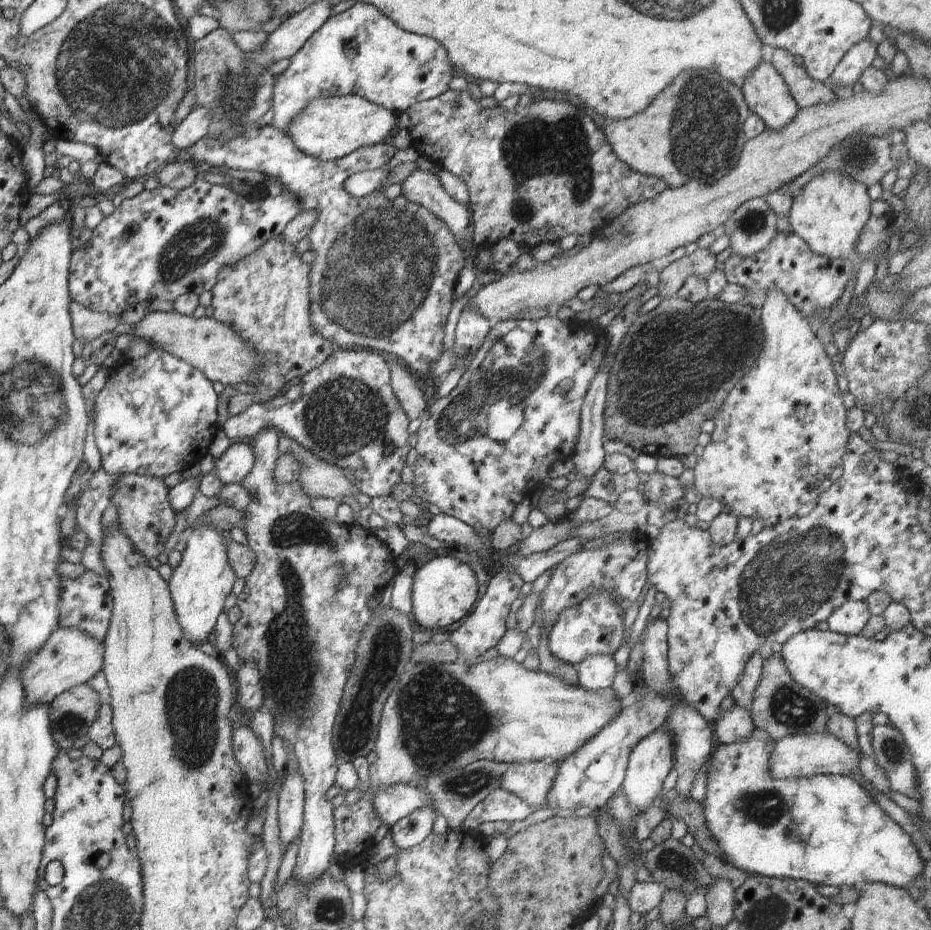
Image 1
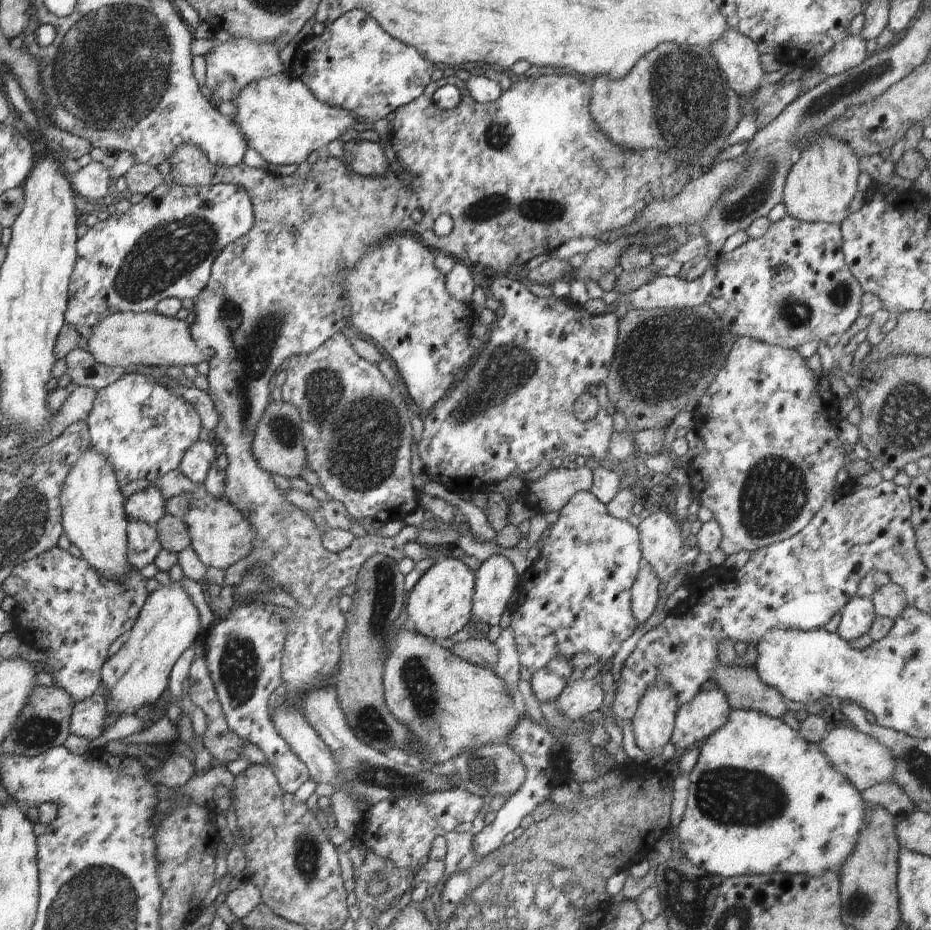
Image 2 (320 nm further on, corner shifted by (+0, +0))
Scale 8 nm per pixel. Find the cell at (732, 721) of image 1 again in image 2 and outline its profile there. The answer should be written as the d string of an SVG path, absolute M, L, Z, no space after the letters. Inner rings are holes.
M722 690L700 691L693 699L677 707L671 743L680 750L692 746L698 740L708 738L727 720L731 711L730 703Z

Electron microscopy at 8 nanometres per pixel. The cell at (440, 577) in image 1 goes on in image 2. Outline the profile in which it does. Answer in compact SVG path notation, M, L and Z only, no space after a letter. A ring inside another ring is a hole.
M441 558L422 575L414 588L406 593L404 620L425 637L450 638L471 619L475 573L460 559Z

